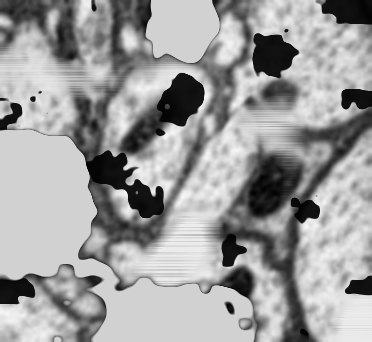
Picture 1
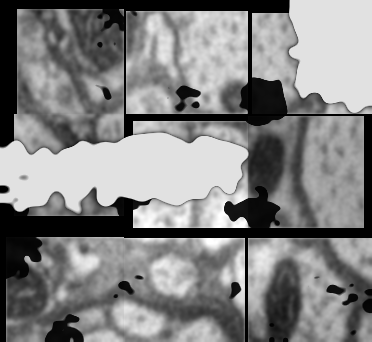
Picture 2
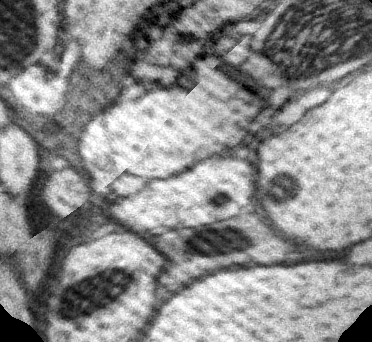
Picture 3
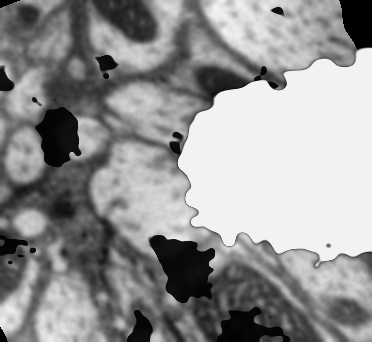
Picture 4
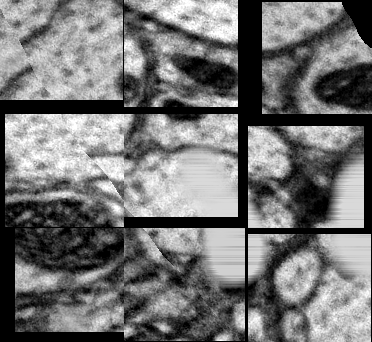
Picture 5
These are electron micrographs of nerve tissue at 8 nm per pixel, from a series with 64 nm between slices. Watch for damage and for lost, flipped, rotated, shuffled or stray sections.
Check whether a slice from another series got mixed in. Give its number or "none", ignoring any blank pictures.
none

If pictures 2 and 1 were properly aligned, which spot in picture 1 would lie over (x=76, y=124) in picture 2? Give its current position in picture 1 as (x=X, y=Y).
(x=92, y=92)

